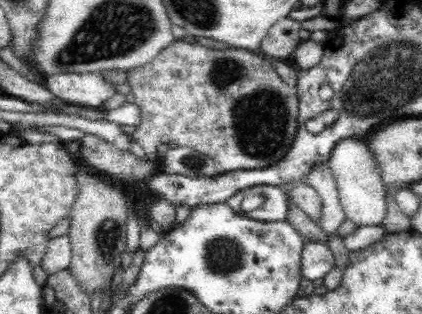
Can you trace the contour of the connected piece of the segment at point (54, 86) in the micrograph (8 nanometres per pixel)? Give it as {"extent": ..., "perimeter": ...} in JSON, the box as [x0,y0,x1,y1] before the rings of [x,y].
{"extent":[44,72,118,110],"perimeter":[[[100,72],[56,73],[44,78],[44,86],[61,103],[94,110],[118,93],[116,84],[106,82]]]}

